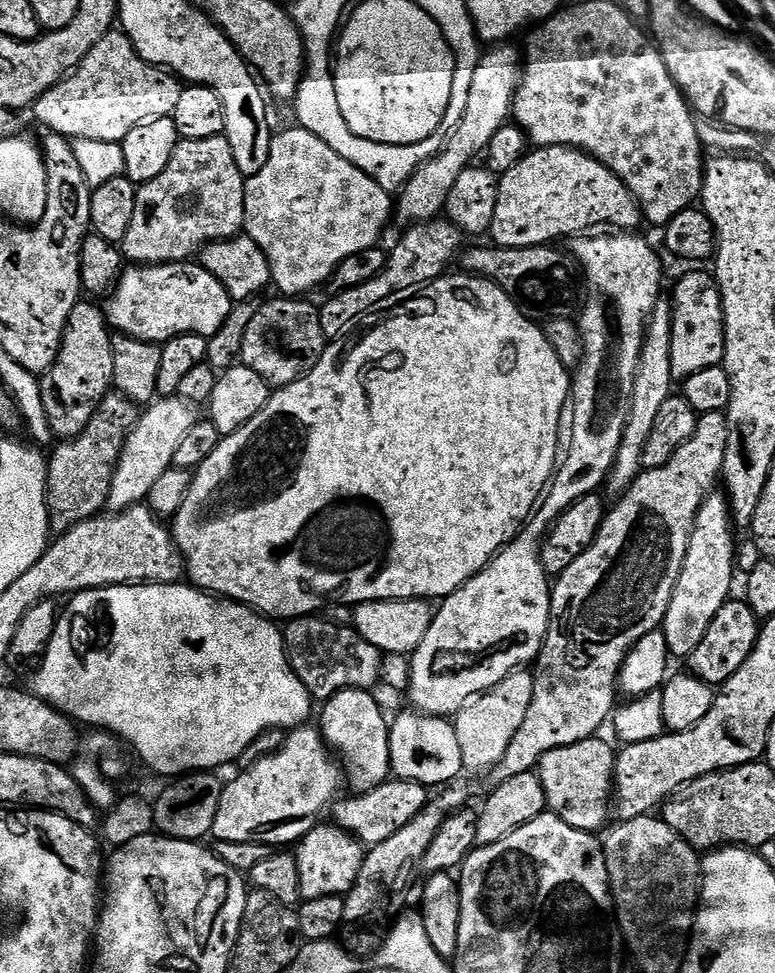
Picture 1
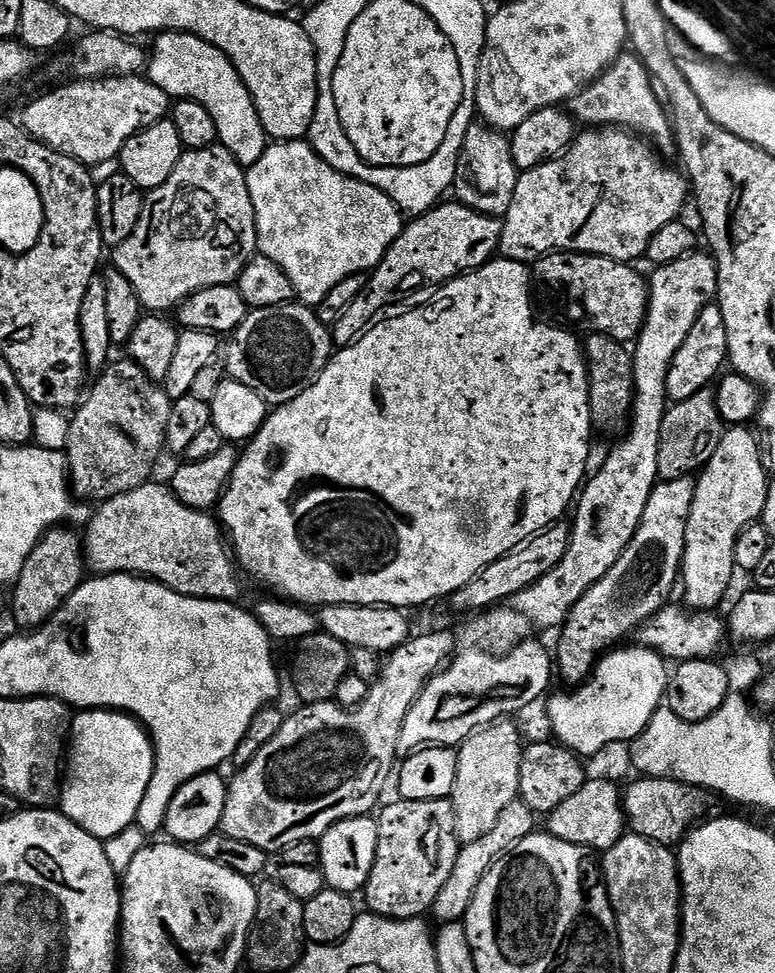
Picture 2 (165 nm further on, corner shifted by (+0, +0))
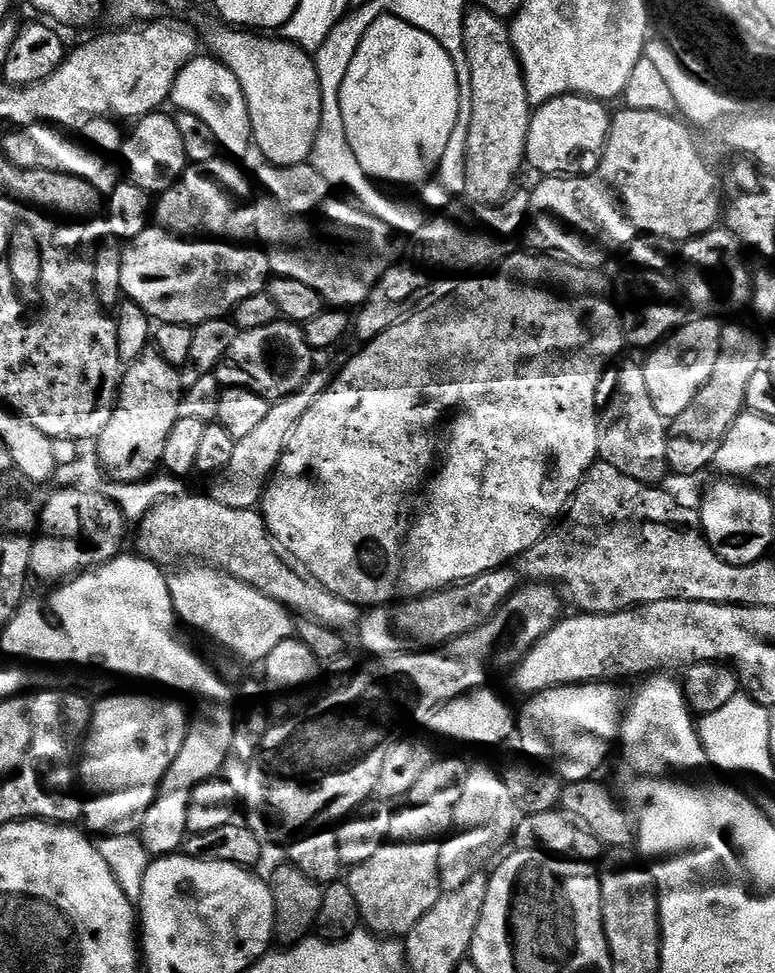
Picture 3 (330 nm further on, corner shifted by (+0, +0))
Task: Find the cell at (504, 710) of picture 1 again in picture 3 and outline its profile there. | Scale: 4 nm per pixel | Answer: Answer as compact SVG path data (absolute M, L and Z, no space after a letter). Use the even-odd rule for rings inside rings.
M469 767L466 782L462 782L462 798L452 809L454 831L441 843L438 854L441 889L454 892L466 886L483 864L513 839L517 819L518 809L503 777L492 768Z

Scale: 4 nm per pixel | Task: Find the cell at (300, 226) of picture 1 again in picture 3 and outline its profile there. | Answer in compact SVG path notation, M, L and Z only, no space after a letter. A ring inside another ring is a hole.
M305 162L305 163L303 163L303 164L299 164L299 165L298 165L298 166L286 166L286 167L285 167L285 168L279 168L279 167L278 167L278 165L276 165L276 164L269 164L269 163L265 163L265 164L264 164L264 165L263 165L263 167L264 167L264 168L260 168L260 169L258 169L258 170L257 170L257 172L256 172L256 180L257 180L257 181L256 181L256 180L255 180L255 183L256 183L256 184L257 184L257 185L258 185L258 188L259 188L259 184L258 184L258 183L260 183L260 188L261 188L261 190L262 190L262 191L264 191L264 192L265 192L265 196L260 196L260 195L257 195L257 196L256 196L256 197L255 197L255 200L254 200L254 207L255 207L255 210L256 210L256 235L257 235L257 237L258 237L258 240L259 240L259 243L260 243L260 244L261 244L261 245L262 245L262 247L263 247L263 249L264 249L264 251L265 251L265 252L267 252L267 253L268 253L268 267L269 267L269 269L271 269L271 271L272 271L272 272L273 272L273 273L275 273L275 275L277 275L277 276L285 276L285 277L286 277L286 278L294 278L294 282L303 282L303 284L305 284L305 286L310 286L310 290L318 290L318 294L319 294L319 295L320 295L320 296L321 296L321 298L323 298L323 299L324 299L324 303L325 303L325 305L328 305L328 306L335 306L335 307L337 307L337 308L343 308L343 309L345 309L345 310L352 310L352 309L355 309L355 308L356 308L356 307L357 307L357 306L359 306L359 305L361 305L361 304L363 304L363 303L364 303L364 300L365 300L365 299L366 299L366 298L367 298L367 297L368 297L368 295L369 295L369 294L370 294L370 290L371 290L371 289L372 289L372 287L374 287L374 285L376 285L376 284L377 284L377 282L379 282L379 280L380 280L380 279L381 279L381 278L382 278L382 274L386 274L386 270L387 270L387 269L388 269L388 268L390 268L390 267L392 267L392 265L393 265L393 263L394 263L394 257L395 257L395 256L396 256L396 255L397 255L397 253L396 253L396 254L395 254L395 252L396 252L396 244L395 244L395 242L394 242L394 241L392 241L392 239L394 239L394 233L393 233L393 231L392 231L392 228L391 228L391 227L390 227L390 226L386 226L386 222L382 222L382 221L381 221L381 220L379 220L379 219L378 219L378 218L374 218L374 217L373 217L373 216L371 216L371 215L370 215L370 214L366 214L366 213L365 213L365 212L364 212L364 211L363 211L363 210L362 210L362 209L360 209L360 208L357 208L357 207L356 207L356 205L355 205L355 203L352 203L352 202L349 202L349 201L348 201L348 200L347 200L347 199L344 199L344 198L341 198L341 197L340 197L340 196L339 196L339 195L336 195L336 196L337 196L337 197L336 197L336 196L328 196L328 192L329 192L329 193L330 193L330 185L328 185L328 184L327 184L327 182L325 182L325 180L324 180L324 179L323 179L323 178L322 178L322 174L318 174L318 170L317 170L317 169L316 169L316 168L314 168L314 167L312 167L312 165L311 165L311 163L308 163L308 162Z

